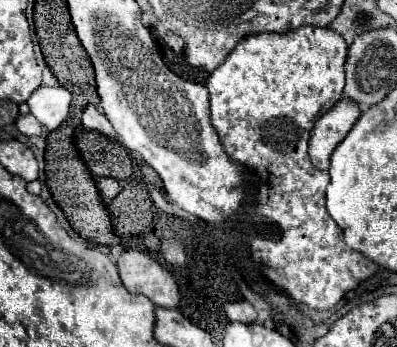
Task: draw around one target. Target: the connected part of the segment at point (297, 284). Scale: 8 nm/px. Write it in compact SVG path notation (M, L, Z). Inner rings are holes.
M300 26L286 34L242 38L226 56L226 62L210 74L206 84L210 92L210 120L226 154L234 162L250 166L260 178L256 204L246 208L246 214L254 222L254 230L250 232L252 258L274 286L288 292L298 304L316 310L336 306L348 290L354 290L378 270L370 258L346 246L342 230L338 230L338 224L326 214L328 172L314 168L308 158L308 136L314 122L342 98L344 62L346 42L338 32L318 26Z

